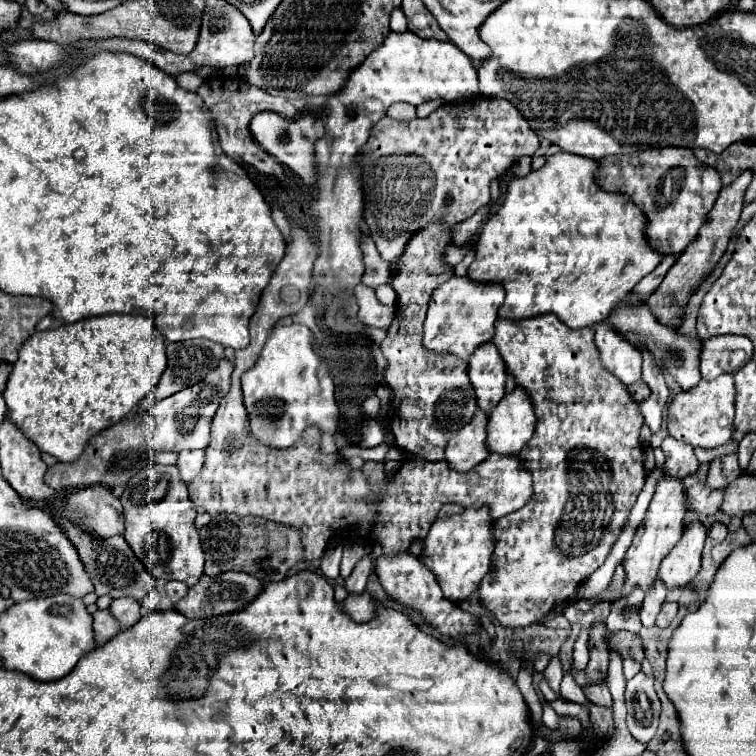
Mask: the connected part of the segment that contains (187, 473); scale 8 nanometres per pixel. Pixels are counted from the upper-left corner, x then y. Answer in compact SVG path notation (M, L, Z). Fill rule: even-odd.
M201 449L199 451L181 451L179 461L177 461L181 479L185 483L189 483L201 471L203 461L205 461L205 451L201 451Z

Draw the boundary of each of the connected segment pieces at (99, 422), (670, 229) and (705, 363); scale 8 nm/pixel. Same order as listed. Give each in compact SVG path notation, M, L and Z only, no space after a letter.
M103 315L103 317L91 317L91 319L83 319L79 323L71 323L71 325L59 325L53 327L49 331L35 331L33 337L29 341L25 341L25 345L19 351L19 361L13 365L13 371L9 375L7 381L7 389L3 391L3 399L7 395L7 415L9 419L21 429L21 433L39 447L39 451L49 453L53 457L57 457L63 463L71 463L77 461L81 457L81 453L85 451L85 447L89 445L89 441L113 427L115 423L119 423L127 413L131 413L133 409L139 407L139 403L143 401L143 397L159 383L163 371L167 369L167 355L165 355L165 337L159 333L159 329L153 325L153 321L149 321L149 317L145 315Z
M645 149L639 153L629 155L607 155L599 159L599 169L595 171L595 183L609 193L623 193L629 195L631 203L635 203L647 217L647 241L651 249L659 255L673 255L679 257L689 243L697 239L699 227L707 221L707 213L711 211L719 191L721 191L721 177L713 167L705 167L691 149Z
M721 335L703 341L699 353L699 371L703 379L717 379L723 373L735 373L747 357L751 357L753 345L747 337Z

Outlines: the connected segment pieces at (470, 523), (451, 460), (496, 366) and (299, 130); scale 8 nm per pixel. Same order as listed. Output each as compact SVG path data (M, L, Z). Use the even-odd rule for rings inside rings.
M465 509L461 515L443 517L431 525L419 561L435 575L443 595L453 603L461 603L477 591L479 581L491 565L491 549L491 517L487 509Z
M477 411L475 417L453 435L445 445L445 461L451 469L461 473L471 471L475 465L487 459L489 451L485 447L487 439L487 415Z
M493 343L481 345L471 355L467 373L477 395L477 407L489 415L503 399L507 379L507 369L503 369L503 359Z
M259 113L251 121L251 133L257 139L257 143L273 155L281 165L289 167L293 173L297 173L307 187L315 187L317 175L317 163L315 163L315 141L319 141L325 135L325 127L321 119L315 119L313 115L299 115L297 119L285 119L277 113Z

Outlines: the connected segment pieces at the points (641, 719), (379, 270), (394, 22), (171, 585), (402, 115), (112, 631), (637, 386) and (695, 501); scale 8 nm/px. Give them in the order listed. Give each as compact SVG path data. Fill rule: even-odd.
M641 671L635 677L631 677L631 681L627 681L625 697L629 709L627 711L629 731L637 741L647 743L655 735L655 729L659 725L659 711L661 711L659 697L653 689L653 675L645 675ZM641 683L647 683L647 687L645 685L641 687Z
M363 229L361 233L361 251L363 251L363 261L365 261L365 275L363 275L363 283L369 287L379 287L385 281L389 281L391 277L391 265L387 265L387 261L383 261L379 257L379 251L375 249L375 243L371 241L371 235L365 233L367 229Z
M395 9L391 15L391 31L395 31L395 33L407 31L407 19L405 19L401 9Z
M169 581L169 583L165 585L165 591L167 591L169 599L171 599L173 603L177 603L179 599L183 599L183 597L187 595L189 587L187 587L187 585L183 585L181 581Z
M395 103L387 109L387 115L393 117L393 119L403 119L403 121L409 121L409 119L415 119L415 107L409 105L409 103Z
M97 609L93 613L93 619L95 619L93 629L95 629L95 641L97 641L97 645L103 645L105 641L109 641L111 637L115 637L121 631L119 621L111 615L109 609Z
M637 381L637 383L629 385L627 391L629 391L629 393L635 393L635 401L643 401L643 399L647 399L647 395L651 393L649 387L647 387L647 383L643 383L643 381Z
M693 485L687 489L687 509L701 513L701 515L713 515L717 513L719 505L723 501L723 493L715 489L707 489L707 485Z

